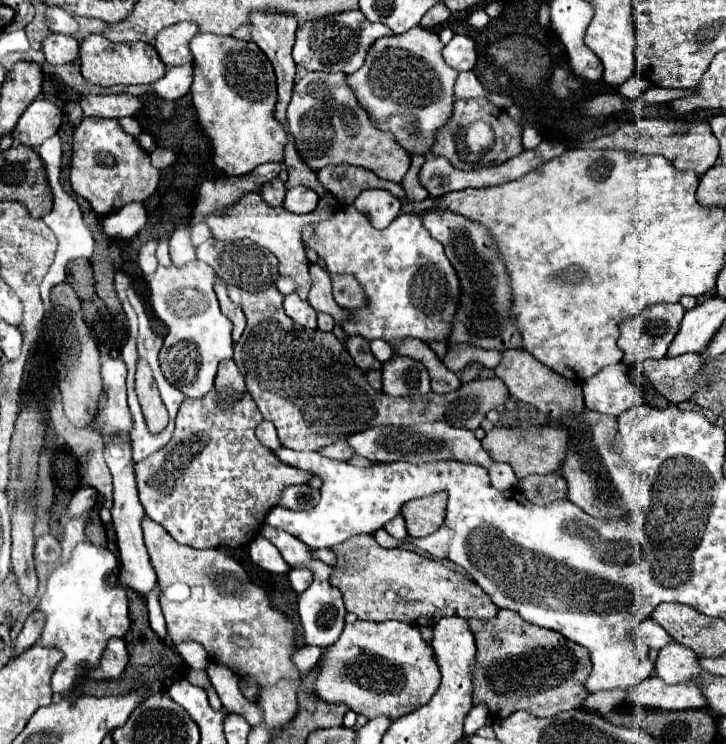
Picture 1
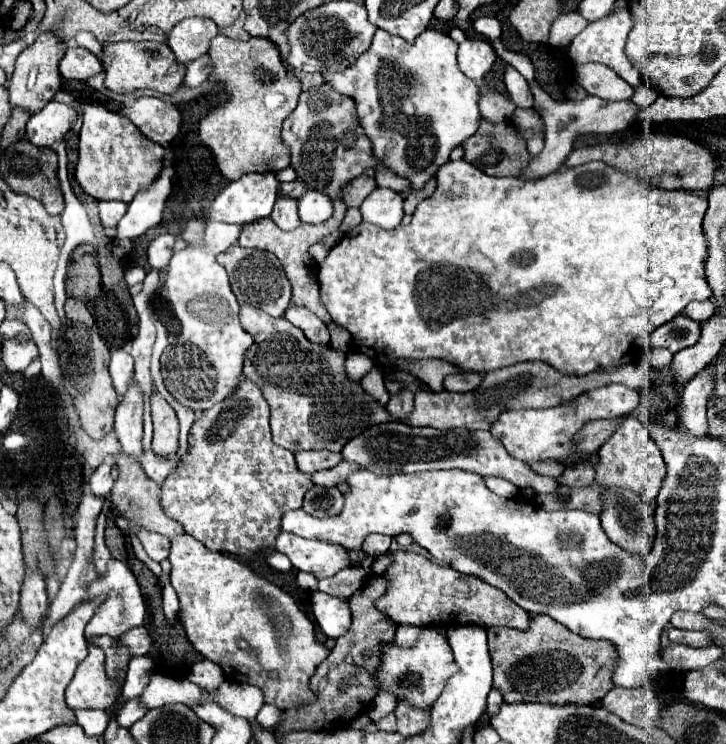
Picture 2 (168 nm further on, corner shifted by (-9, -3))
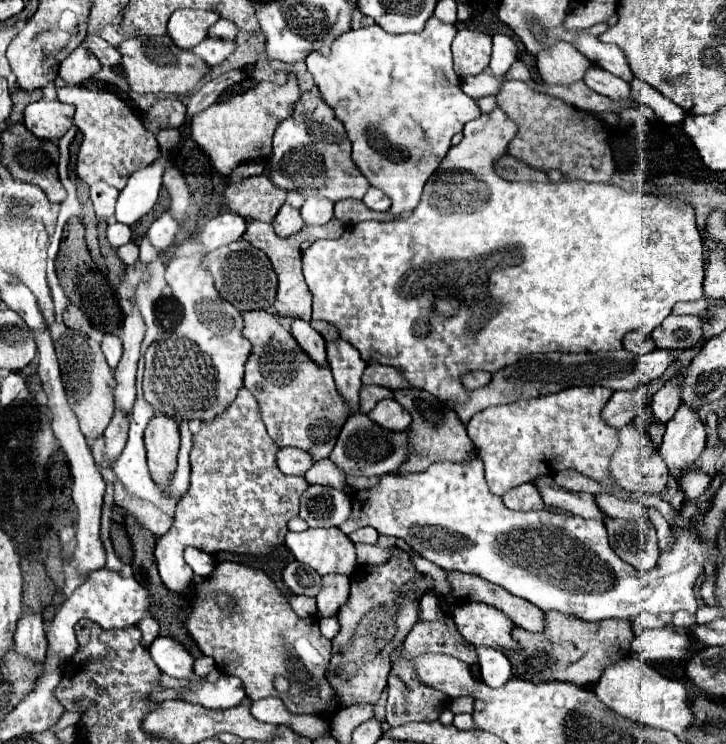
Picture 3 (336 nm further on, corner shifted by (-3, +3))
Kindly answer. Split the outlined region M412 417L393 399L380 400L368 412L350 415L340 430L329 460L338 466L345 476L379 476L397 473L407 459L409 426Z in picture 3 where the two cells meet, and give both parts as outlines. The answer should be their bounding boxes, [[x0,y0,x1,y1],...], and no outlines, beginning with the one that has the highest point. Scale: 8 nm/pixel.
[[367,399,412,433],[329,413,407,476]]

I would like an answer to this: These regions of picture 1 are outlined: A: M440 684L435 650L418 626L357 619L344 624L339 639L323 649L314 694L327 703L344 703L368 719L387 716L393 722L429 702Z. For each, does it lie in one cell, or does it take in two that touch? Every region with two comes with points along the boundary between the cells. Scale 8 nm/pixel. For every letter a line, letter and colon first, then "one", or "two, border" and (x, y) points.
A: one

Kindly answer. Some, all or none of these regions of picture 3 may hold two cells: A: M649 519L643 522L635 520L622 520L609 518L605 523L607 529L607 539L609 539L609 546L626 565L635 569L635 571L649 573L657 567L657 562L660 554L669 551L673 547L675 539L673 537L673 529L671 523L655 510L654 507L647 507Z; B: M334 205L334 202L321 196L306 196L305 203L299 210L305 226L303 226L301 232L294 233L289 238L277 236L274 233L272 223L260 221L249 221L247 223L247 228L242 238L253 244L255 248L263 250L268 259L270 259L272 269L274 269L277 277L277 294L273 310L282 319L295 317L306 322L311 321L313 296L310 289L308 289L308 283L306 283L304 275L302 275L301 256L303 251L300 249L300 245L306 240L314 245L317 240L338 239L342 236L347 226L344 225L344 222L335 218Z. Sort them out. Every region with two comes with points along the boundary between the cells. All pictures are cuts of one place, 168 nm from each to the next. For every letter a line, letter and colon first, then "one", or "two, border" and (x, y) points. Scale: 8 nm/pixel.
A: two, border (649, 519), (656, 534), (658, 549), (661, 552)
B: two, border (334, 218), (325, 224), (305, 225)

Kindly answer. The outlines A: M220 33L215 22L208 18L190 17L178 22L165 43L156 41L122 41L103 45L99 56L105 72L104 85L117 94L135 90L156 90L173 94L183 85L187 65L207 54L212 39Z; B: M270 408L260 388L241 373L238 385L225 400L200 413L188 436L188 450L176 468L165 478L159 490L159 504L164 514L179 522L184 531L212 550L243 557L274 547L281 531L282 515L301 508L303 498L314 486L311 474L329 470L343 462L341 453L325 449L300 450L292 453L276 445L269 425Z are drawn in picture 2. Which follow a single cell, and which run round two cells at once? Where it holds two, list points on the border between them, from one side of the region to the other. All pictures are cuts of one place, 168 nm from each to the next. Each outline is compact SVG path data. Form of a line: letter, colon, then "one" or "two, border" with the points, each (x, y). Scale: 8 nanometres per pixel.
A: two, border (166, 42), (175, 58), (186, 65)
B: two, border (294, 453), (295, 464), (302, 471), (310, 475)

